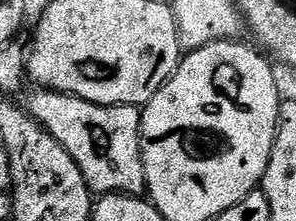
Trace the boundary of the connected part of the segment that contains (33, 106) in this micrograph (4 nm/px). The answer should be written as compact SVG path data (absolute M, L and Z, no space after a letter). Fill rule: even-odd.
M33 90L24 107L75 158L83 178L97 194L123 192L141 196L146 191L145 167L141 157L141 108L135 104L103 106L62 92Z

